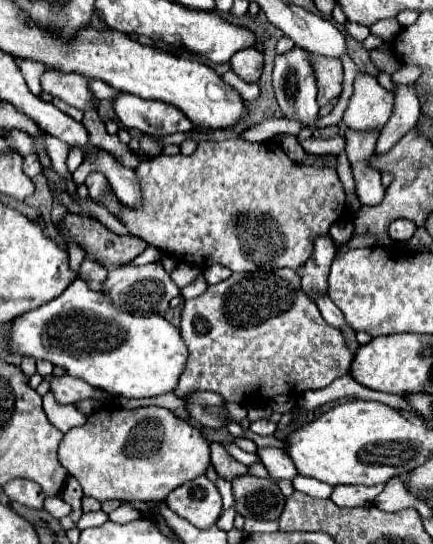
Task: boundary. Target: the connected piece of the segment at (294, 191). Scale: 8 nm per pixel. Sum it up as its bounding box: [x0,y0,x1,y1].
[121,137,345,271]

